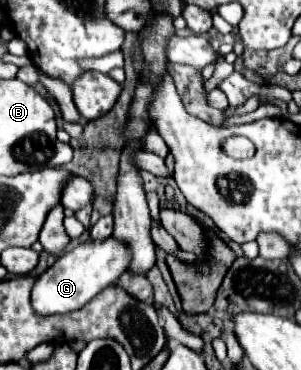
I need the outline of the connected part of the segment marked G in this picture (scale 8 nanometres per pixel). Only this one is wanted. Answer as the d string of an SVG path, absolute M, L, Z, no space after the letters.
M109 236L107 240L95 240L95 244L91 244L91 240L85 240L73 250L65 252L61 258L57 258L57 262L39 276L31 292L31 304L35 312L43 316L79 310L95 294L111 286L127 270L129 262L131 248L127 248L127 244L123 244L121 240L115 240L115 236Z

